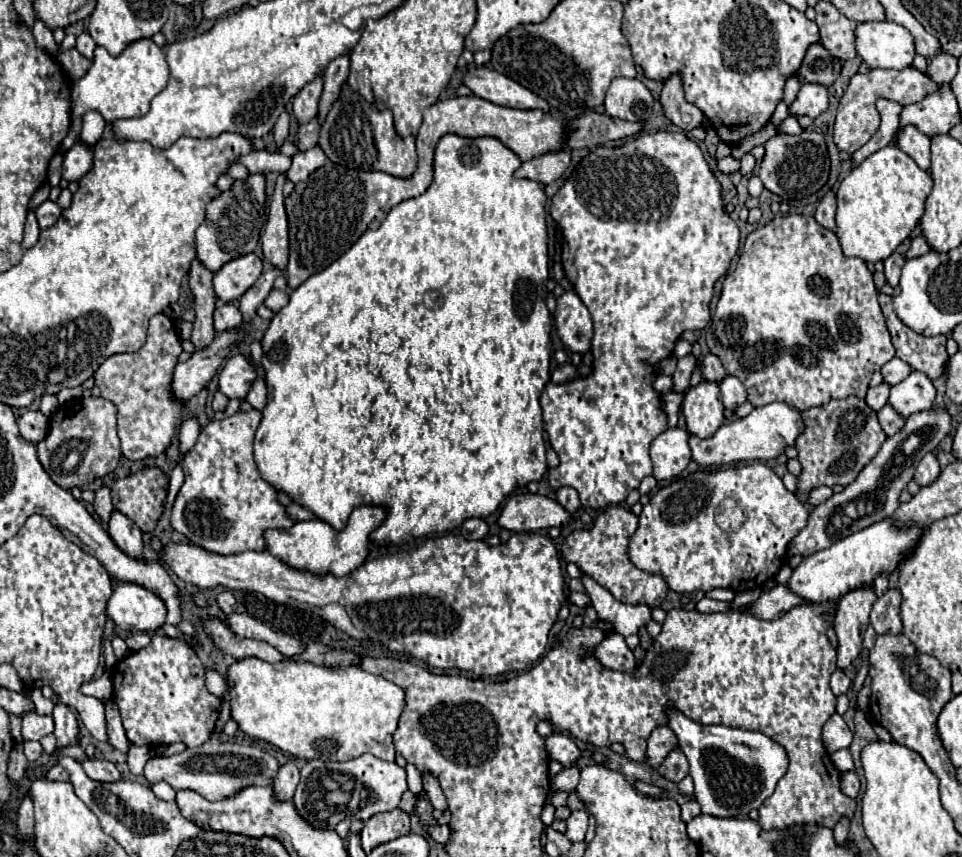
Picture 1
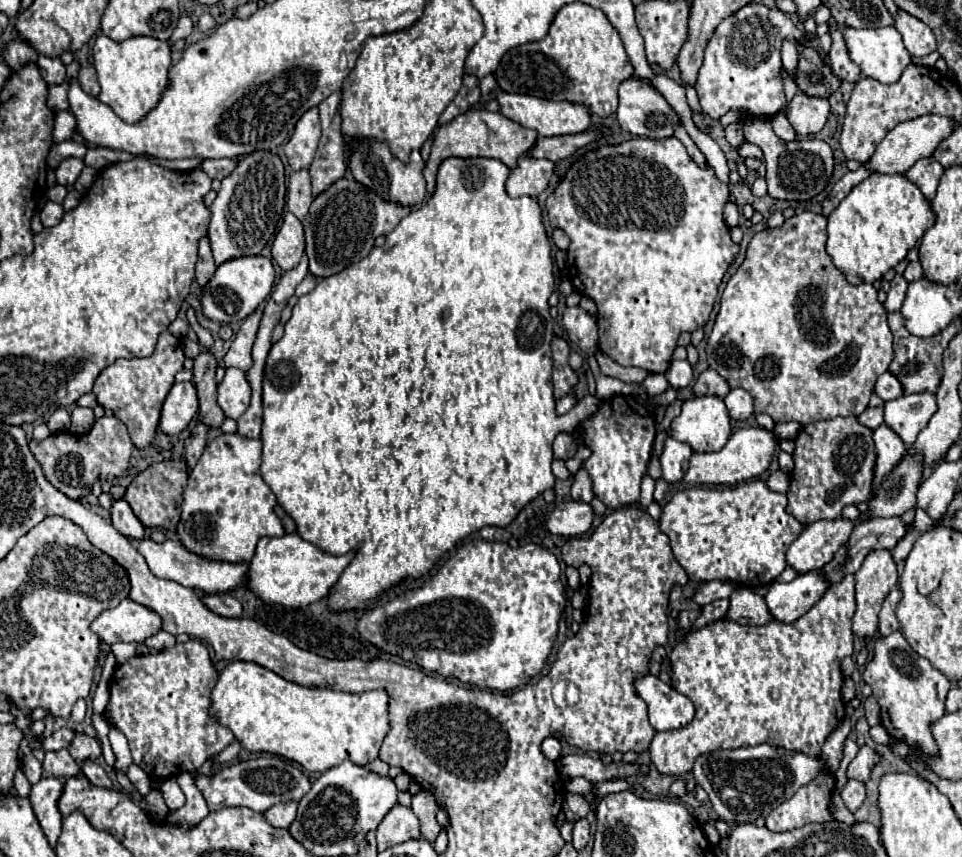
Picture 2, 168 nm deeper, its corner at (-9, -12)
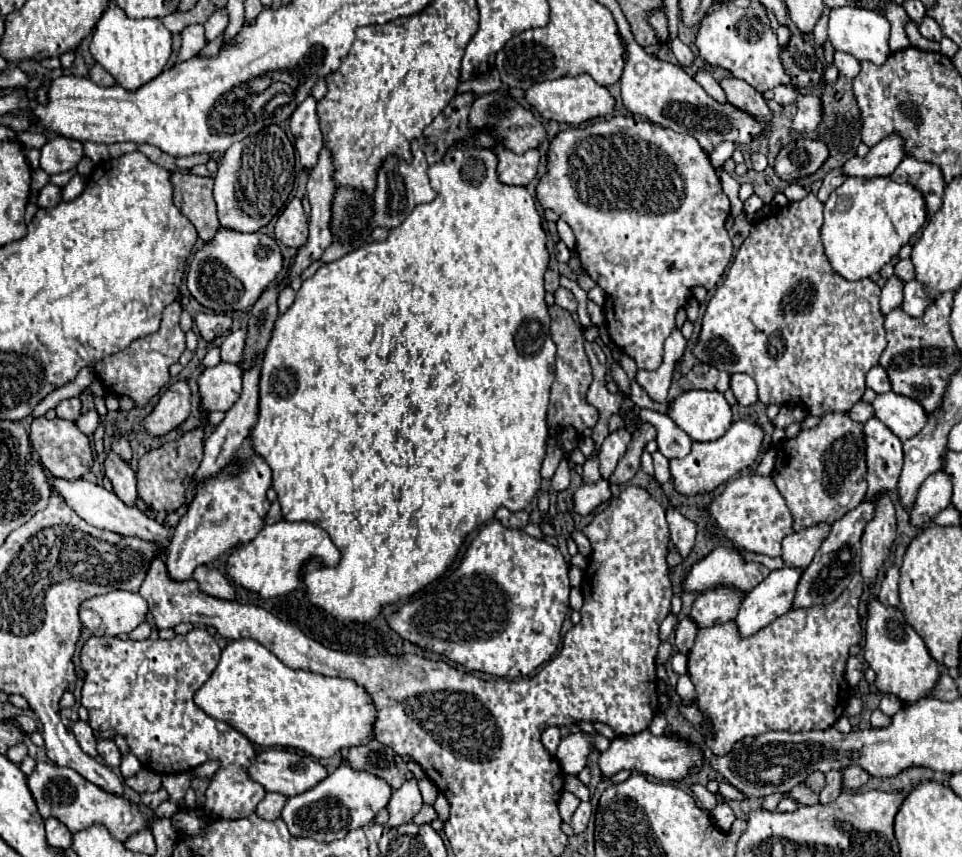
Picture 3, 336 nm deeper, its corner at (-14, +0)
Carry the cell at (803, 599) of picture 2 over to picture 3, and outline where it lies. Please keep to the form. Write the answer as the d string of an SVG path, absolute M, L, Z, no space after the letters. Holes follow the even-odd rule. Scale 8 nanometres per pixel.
M782 567L772 571L758 589L752 589L740 603L734 619L740 637L750 637L758 629L766 627L776 617L792 609L794 589L800 577L800 569Z

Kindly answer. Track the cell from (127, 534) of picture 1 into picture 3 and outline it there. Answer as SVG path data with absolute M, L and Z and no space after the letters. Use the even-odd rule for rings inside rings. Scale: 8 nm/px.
M114 451L106 455L104 461L104 473L114 485L114 493L126 501L126 505L136 505L136 473L130 469L130 465L118 457Z

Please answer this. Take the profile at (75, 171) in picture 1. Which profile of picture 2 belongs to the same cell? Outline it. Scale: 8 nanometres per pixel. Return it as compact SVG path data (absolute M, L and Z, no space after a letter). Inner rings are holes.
M75 157L65 159L65 161L57 167L57 171L55 171L55 173L57 173L57 183L59 183L59 185L65 185L65 187L71 187L71 185L77 181L77 177L81 175L83 167L85 167L83 159L75 159Z

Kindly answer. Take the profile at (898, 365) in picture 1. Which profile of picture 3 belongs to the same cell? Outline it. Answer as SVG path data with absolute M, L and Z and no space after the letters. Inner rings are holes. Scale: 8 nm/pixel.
M876 365L866 373L866 387L872 389L874 393L888 393L890 391L890 381L886 381L886 371Z

